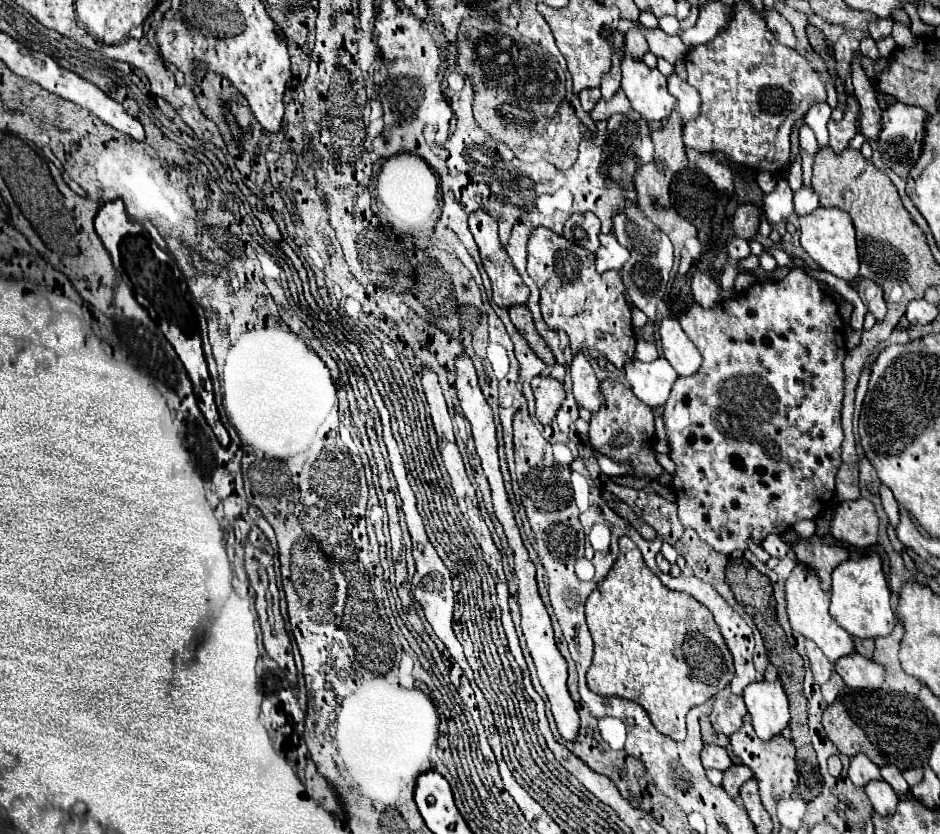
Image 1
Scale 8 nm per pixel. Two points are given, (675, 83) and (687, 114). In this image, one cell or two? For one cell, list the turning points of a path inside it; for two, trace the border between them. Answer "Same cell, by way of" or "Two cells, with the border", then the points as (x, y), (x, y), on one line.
Same cell, by way of (679, 92)

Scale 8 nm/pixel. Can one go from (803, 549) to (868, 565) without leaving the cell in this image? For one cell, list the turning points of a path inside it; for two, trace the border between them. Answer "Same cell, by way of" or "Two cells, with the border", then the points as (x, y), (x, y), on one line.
Two cells, with the border (830, 595), (831, 574), (834, 572), (834, 569), (836, 569), (836, 567), (840, 565), (840, 563), (847, 561), (849, 558)

